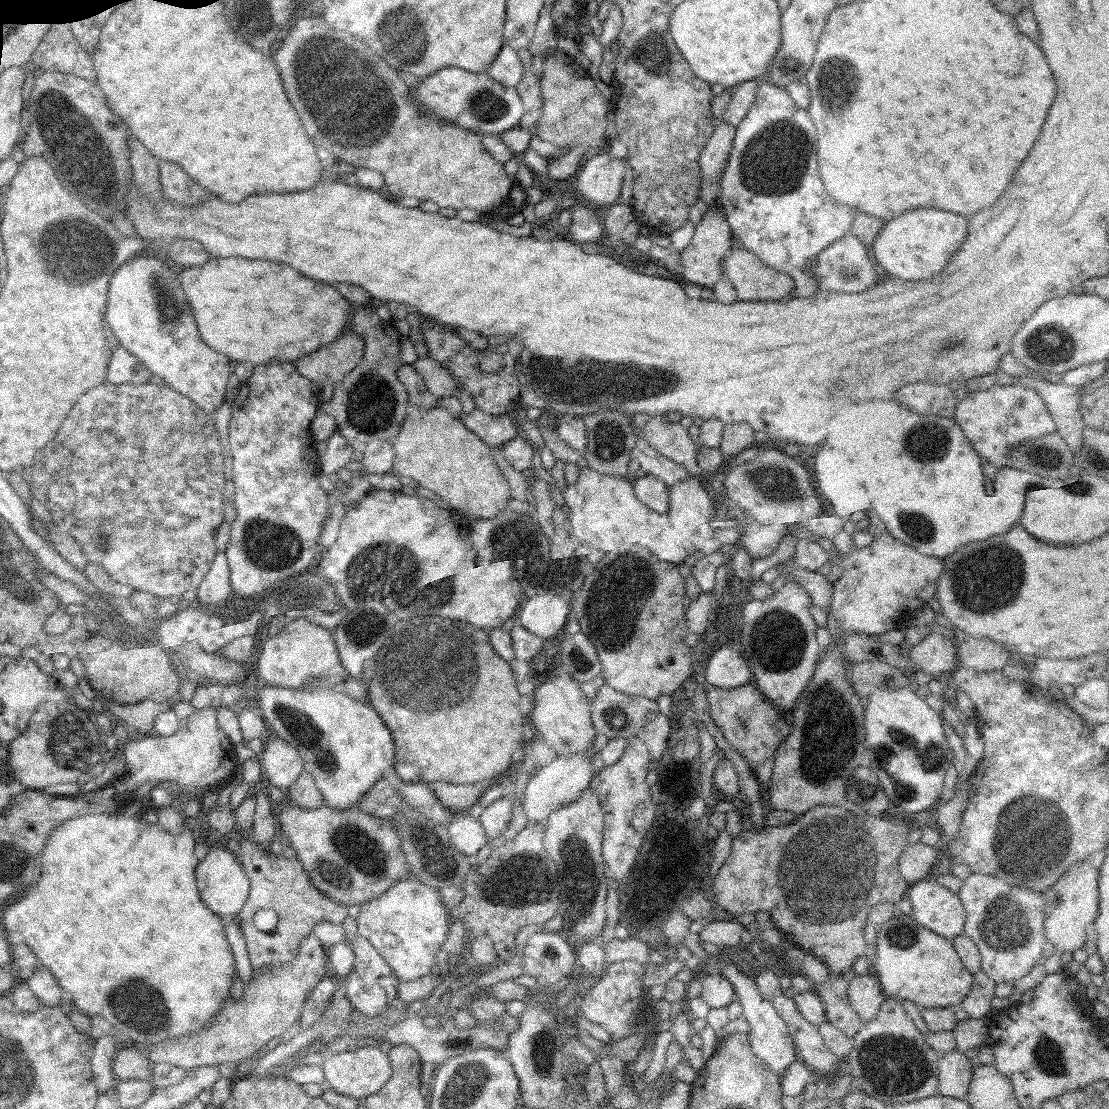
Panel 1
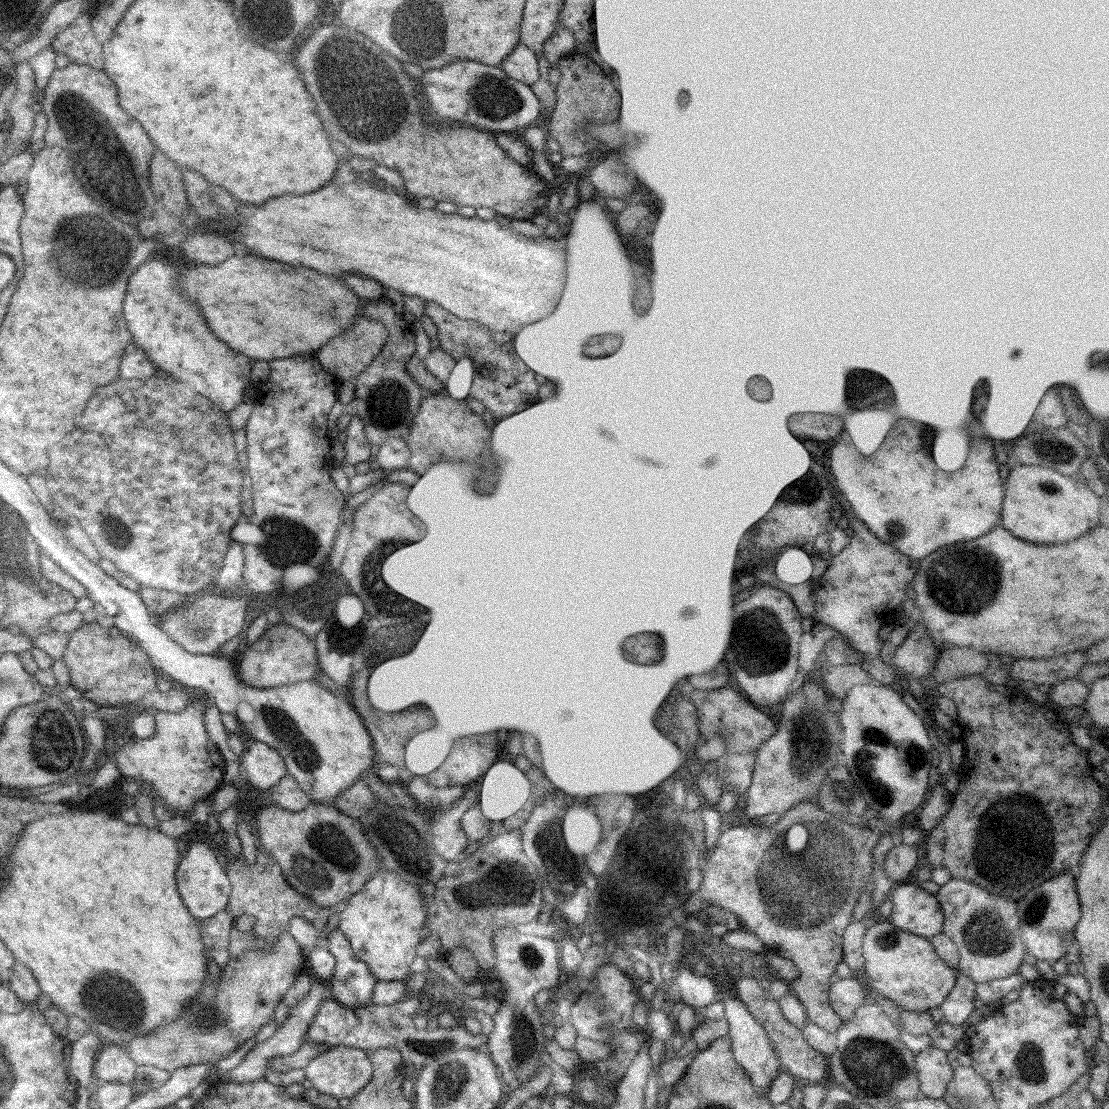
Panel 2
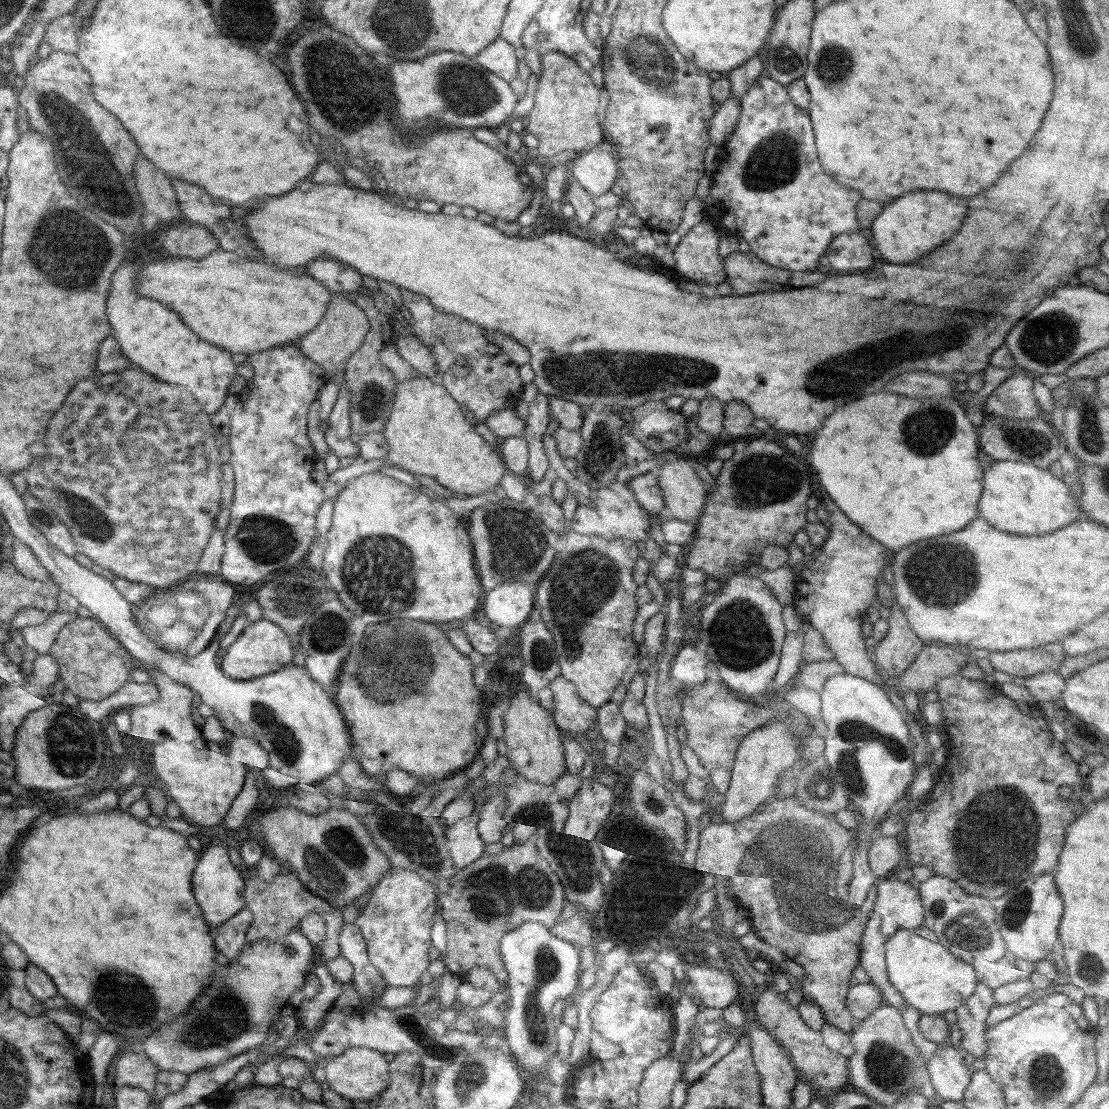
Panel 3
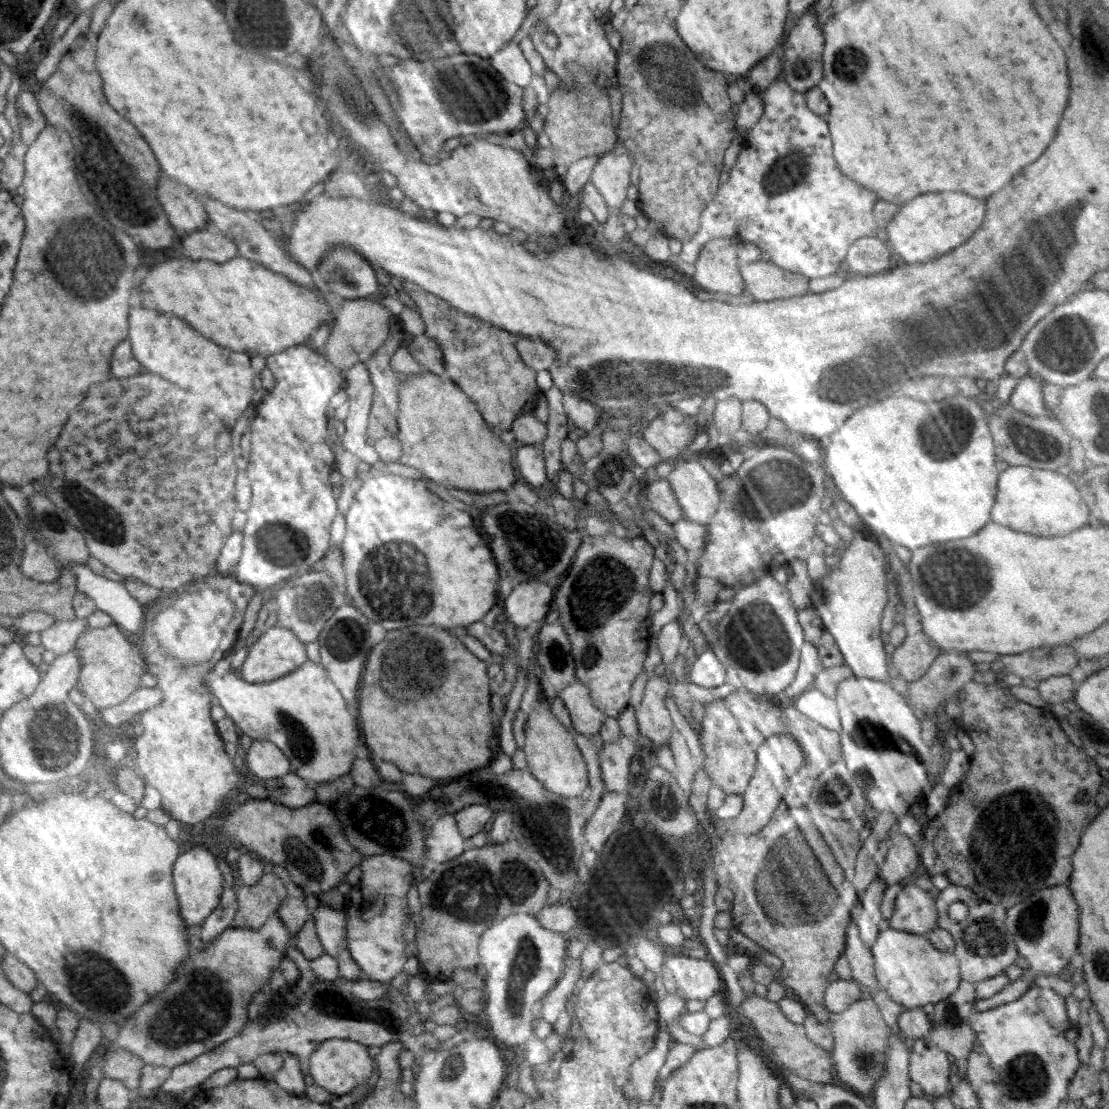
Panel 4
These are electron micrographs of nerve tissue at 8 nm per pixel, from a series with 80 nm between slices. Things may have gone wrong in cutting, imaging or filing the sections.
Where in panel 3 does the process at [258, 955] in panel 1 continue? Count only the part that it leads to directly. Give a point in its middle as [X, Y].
[283, 903]

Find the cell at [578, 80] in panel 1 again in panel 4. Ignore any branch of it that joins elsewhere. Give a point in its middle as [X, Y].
[579, 123]

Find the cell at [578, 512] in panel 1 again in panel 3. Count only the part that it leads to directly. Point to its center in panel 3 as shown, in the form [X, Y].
[615, 514]

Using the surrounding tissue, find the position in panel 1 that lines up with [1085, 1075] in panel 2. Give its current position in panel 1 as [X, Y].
[1103, 1072]

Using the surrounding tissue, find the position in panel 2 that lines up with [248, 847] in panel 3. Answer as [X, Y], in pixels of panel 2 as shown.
[230, 842]

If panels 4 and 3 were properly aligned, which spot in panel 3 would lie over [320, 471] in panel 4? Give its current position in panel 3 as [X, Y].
[302, 466]

